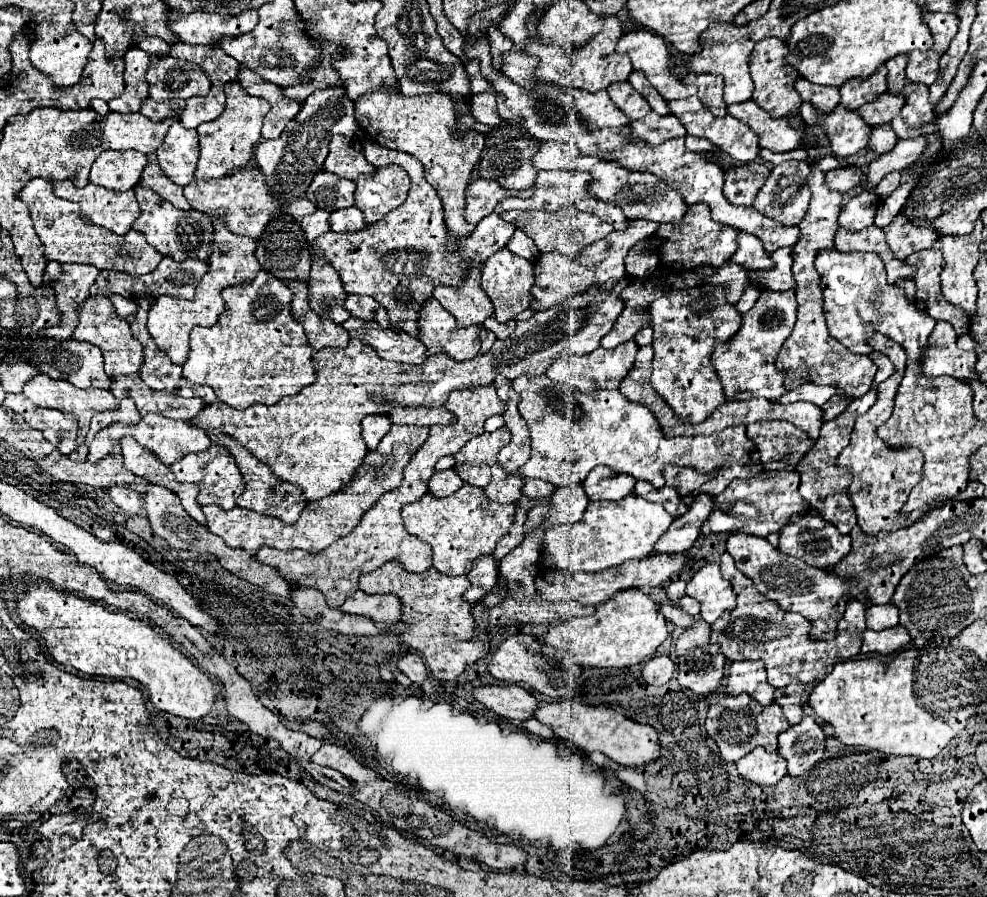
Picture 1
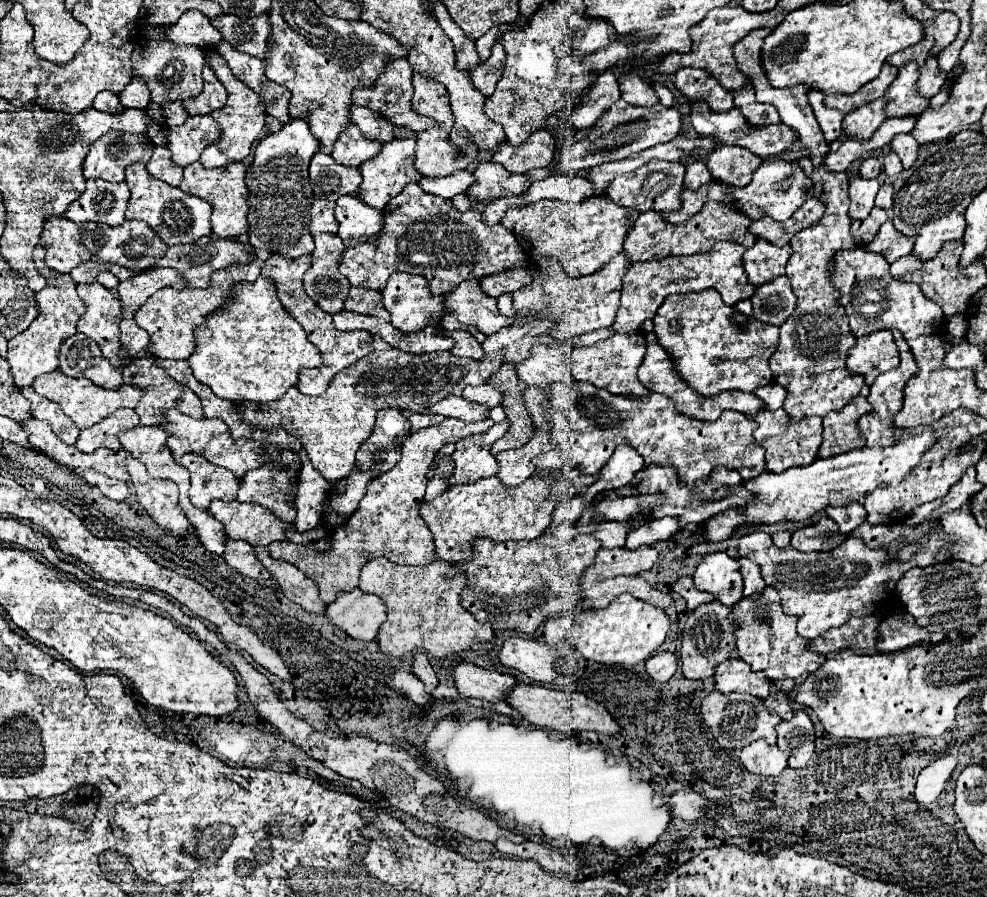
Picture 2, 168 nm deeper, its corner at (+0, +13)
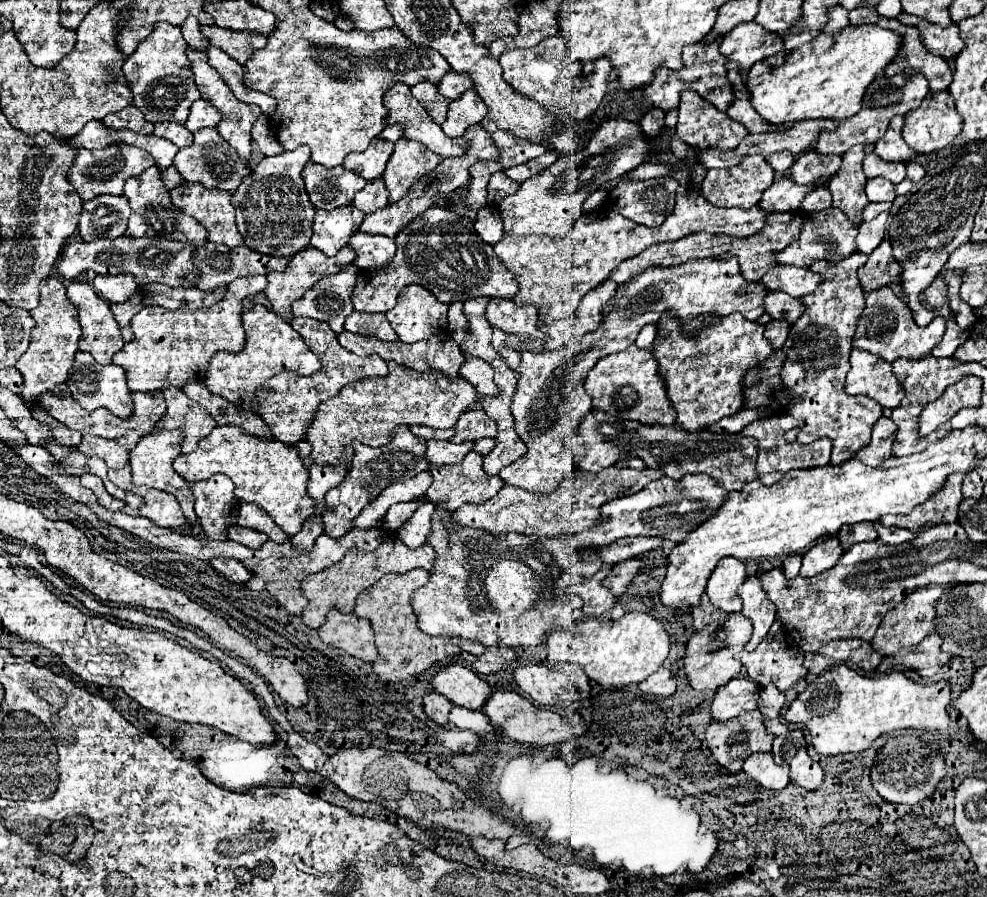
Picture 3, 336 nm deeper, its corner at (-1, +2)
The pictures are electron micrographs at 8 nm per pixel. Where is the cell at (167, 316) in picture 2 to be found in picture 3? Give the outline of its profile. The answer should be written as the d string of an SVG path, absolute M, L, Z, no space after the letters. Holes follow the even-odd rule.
M266 275L236 279L228 285L224 299L212 307L196 311L168 311L164 307L144 307L132 317L134 341L124 345L114 363L126 369L132 391L156 391L162 387L182 387L188 381L204 379L210 357L216 351L240 351L244 347L242 301L266 289Z

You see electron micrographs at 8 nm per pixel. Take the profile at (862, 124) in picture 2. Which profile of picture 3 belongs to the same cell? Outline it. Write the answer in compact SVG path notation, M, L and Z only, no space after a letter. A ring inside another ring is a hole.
M902 117L892 119L892 123L888 125L888 131L884 133L884 137L874 143L874 153L876 153L880 159L884 159L884 161L908 161L910 157L916 155L916 151L912 151L912 149L904 143L904 139L902 139L902 135L900 135L902 125L904 125Z

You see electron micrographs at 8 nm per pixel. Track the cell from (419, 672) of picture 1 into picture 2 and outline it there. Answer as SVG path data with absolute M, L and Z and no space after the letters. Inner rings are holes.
M415 654L415 660L413 660L413 674L425 684L427 694L433 694L433 690L439 686L437 676L435 676L435 672L433 672L433 668L431 668L431 664L429 664L429 660L427 660L425 654Z

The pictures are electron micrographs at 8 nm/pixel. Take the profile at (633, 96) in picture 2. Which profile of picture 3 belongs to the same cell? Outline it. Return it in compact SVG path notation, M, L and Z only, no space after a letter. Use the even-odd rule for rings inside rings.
M650 107L644 113L644 117L640 119L640 125L642 125L642 129L644 129L646 135L652 135L654 137L664 127L664 111L660 111L656 107Z

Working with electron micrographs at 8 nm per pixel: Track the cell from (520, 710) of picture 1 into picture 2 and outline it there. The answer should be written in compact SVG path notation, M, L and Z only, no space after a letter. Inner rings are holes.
M459 662L453 668L453 682L463 698L481 698L487 702L503 700L503 696L517 684L515 676L485 670L471 662Z

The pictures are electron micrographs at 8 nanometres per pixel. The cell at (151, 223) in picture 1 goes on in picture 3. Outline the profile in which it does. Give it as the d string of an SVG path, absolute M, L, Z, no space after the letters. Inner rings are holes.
M148 167L144 173L140 173L132 179L126 179L124 195L128 197L130 207L132 207L132 215L130 215L130 223L128 223L130 237L164 237L164 239L188 243L194 247L200 247L208 241L204 227L200 227L200 223L196 223L196 219L192 219L190 215L184 215L184 211L180 211L178 207L172 207L170 193L160 183L158 167Z

